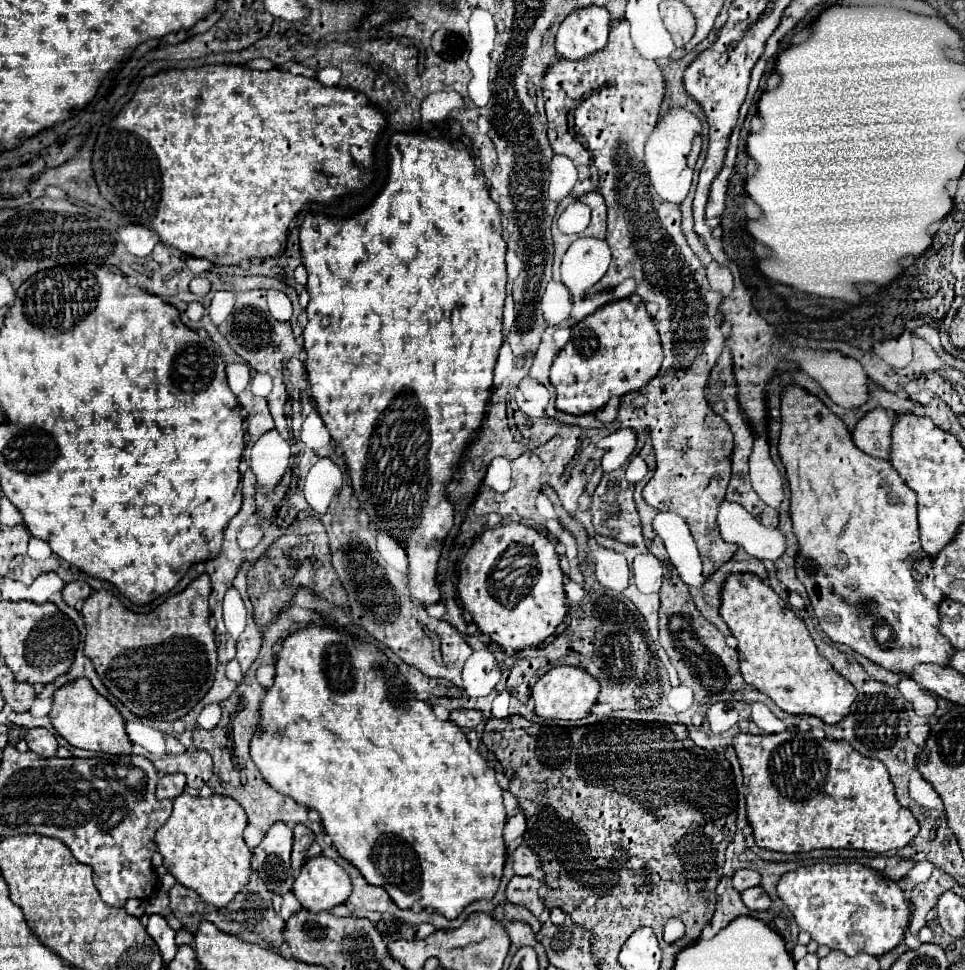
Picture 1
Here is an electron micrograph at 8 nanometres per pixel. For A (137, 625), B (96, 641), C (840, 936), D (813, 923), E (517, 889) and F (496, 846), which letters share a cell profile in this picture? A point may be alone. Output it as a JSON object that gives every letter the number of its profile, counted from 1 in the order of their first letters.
{"A":1,"B":1,"C":2,"D":2,"E":3,"F":4}

